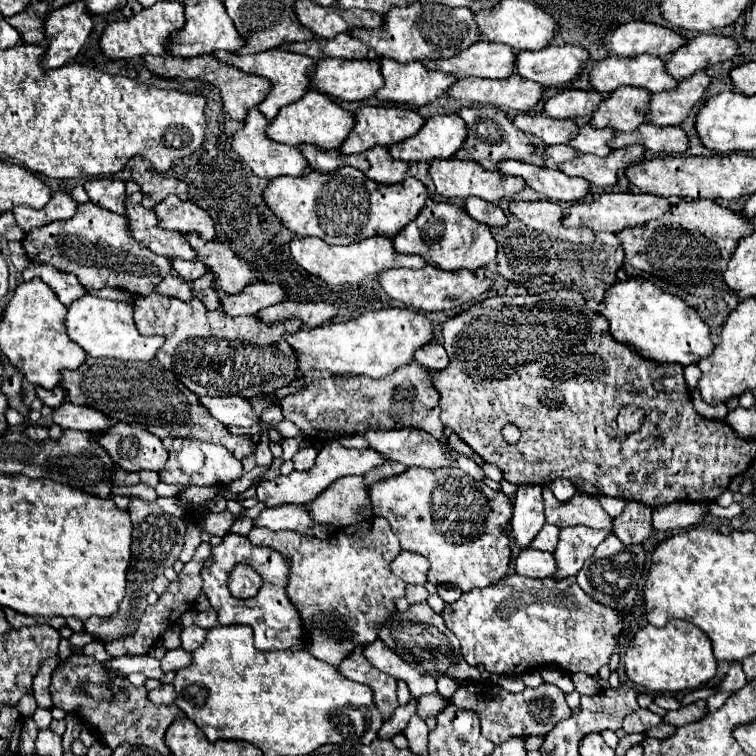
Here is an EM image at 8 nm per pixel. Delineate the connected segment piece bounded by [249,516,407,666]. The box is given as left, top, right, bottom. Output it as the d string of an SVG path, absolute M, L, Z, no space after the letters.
M373 516L371 520L363 520L361 524L343 528L335 534L335 538L329 538L329 540L317 540L315 536L309 538L309 536L289 532L289 530L269 532L269 528L257 528L257 526L249 532L249 540L259 546L275 548L291 558L293 566L289 572L287 594L289 594L291 602L297 606L297 610L301 612L303 624L309 632L309 648L307 650L315 658L325 660L333 666L339 666L339 662L353 648L371 644L377 638L385 620L389 620L393 610L397 610L395 598L405 596L407 584L401 582L397 576L393 576L393 572L389 568L391 560L395 560L395 556L401 552L401 546L397 542L397 536L389 528L389 522L383 516Z

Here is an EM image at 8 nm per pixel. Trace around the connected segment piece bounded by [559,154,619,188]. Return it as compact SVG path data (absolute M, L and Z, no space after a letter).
M579 154L575 160L561 164L559 168L567 176L581 176L589 180L595 186L615 186L619 182L619 172L611 170L607 160L601 156L589 156L589 154Z

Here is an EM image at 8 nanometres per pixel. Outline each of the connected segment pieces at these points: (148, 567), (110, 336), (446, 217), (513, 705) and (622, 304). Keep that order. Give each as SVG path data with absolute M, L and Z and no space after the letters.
M131 498L129 506L131 522L133 522L133 544L131 544L131 566L127 570L127 594L119 606L119 610L111 618L97 618L91 616L89 620L83 622L85 632L95 634L99 642L109 642L115 638L125 638L135 632L145 606L147 606L147 594L151 592L155 576L159 576L165 568L173 568L173 564L179 558L179 552L185 542L185 530L187 522L179 520L163 510L159 510L157 504L149 504L141 498Z
M93 294L75 300L67 312L67 334L93 358L117 358L123 362L143 360L153 362L157 350L163 346L163 336L141 336L133 324L133 306L127 302L103 300Z
M427 202L419 216L409 222L395 238L393 246L401 254L419 254L427 264L439 266L443 270L477 270L487 266L497 254L497 242L491 230L473 220L463 208L449 202Z
M465 682L459 684L451 702L455 706L475 710L481 716L483 736L495 744L501 744L511 736L547 734L557 722L571 716L571 708L565 702L565 692L547 682L537 688L525 688L521 694L509 694L501 686L489 686L487 682Z
M629 278L613 284L605 294L603 316L609 320L609 332L625 346L631 346L643 358L675 364L697 364L713 354L709 326L681 298L663 292L645 278Z

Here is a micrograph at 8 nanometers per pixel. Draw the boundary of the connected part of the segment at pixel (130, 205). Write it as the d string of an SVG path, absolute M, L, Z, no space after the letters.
M135 192L127 198L127 218L131 224L133 238L145 244L155 254L167 258L183 258L183 260L197 260L197 252L189 248L185 240L185 232L165 230L157 224L157 214L153 210L143 208L143 192Z

